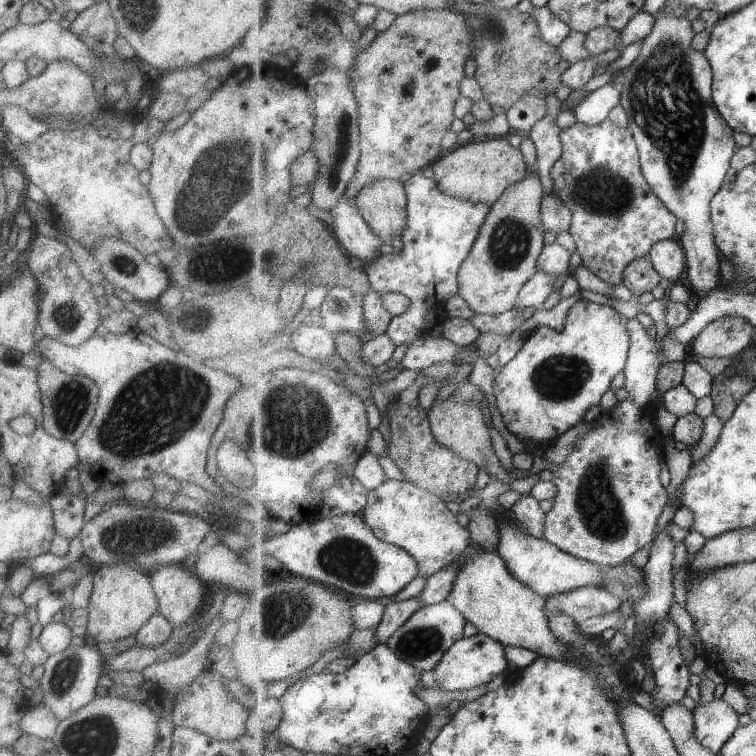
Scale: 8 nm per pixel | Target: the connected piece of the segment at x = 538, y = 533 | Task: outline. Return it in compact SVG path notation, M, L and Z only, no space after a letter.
M531 493L522 496L522 500L511 508L519 523L534 537L546 537L546 512L542 510L540 501Z

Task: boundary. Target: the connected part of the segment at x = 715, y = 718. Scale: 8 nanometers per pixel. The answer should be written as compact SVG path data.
M722 699L697 704L694 712L700 742L718 754L741 728L740 714Z

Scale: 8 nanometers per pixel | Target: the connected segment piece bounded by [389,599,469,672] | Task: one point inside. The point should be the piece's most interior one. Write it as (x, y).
(424, 641)

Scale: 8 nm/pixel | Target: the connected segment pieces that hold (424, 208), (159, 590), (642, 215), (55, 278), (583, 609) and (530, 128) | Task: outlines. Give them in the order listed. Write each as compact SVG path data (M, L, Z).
M421 172L414 173L405 182L409 197L410 228L403 236L404 252L399 256L376 260L365 269L369 273L373 291L382 295L399 291L414 300L410 312L395 317L387 334L396 342L396 346L414 343L426 331L428 318L441 318L442 305L450 296L460 293L459 273L465 261L469 259L482 234L486 220L494 204L464 200L452 194L446 194L438 187L433 178L426 178Z
M182 565L162 566L150 574L159 613L178 628L192 622L202 608L204 582Z
M606 120L606 122L602 122L602 125L598 124L598 126L588 126L588 124L578 121L571 128L564 129L561 138L564 142L564 155L558 160L558 163L553 169L555 191L558 192L558 196L560 196L562 200L568 202L568 206L570 206L572 212L574 212L571 234L577 244L577 251L583 258L584 266L590 268L592 272L597 276L600 276L603 280L606 280L606 282L621 286L626 281L626 270L632 262L635 262L640 258L649 257L653 249L657 247L662 240L679 239L679 235L676 233L676 223L680 218L676 216L674 212L670 211L670 208L668 208L665 202L661 200L661 197L658 196L654 191L654 188L650 185L650 182L646 179L641 160L641 149L639 148L634 132L630 127L619 128L612 123L611 120Z
M34 233L33 241L28 251L28 268L40 285L38 293L43 293L39 300L38 324L44 336L55 339L66 346L82 346L88 338L96 333L103 318L100 316L100 304L97 295L92 292L92 284L84 278L79 270L78 264L72 259L72 252L64 241L49 238L40 233Z
M586 586L573 592L552 596L548 602L548 613L566 612L572 614L577 622L610 614L620 610L624 600L606 590L604 586Z
M544 96L522 98L508 113L511 127L531 134L548 115L548 102Z

